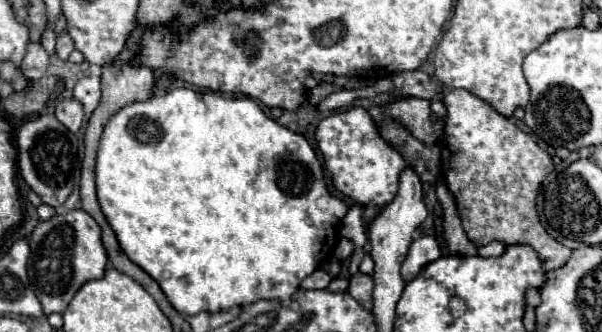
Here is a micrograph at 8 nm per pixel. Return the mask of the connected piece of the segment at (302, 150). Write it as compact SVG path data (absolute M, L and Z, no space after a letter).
M187 87L173 89L161 97L135 101L119 109L109 119L109 125L105 127L97 151L95 183L99 205L109 225L115 229L121 249L133 263L145 269L161 285L169 303L183 315L197 315L199 311L209 311L209 313L227 311L235 305L247 305L259 299L279 301L283 305L289 305L291 295L297 291L299 283L307 275L311 275L321 265L321 261L331 253L337 239L339 223L347 213L347 205L327 191L323 181L323 169L315 157L315 151L311 149L311 145L303 135L293 133L287 127L269 119L251 97L235 99L235 97L223 97L213 91L203 93Z

